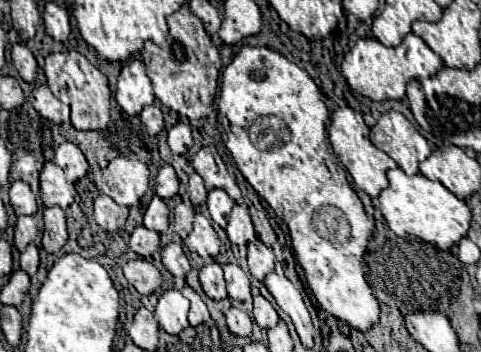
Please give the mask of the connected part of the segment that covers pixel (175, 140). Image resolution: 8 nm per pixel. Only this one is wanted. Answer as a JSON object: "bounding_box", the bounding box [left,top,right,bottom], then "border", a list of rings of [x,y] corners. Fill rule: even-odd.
{"bounding_box":[168,123,192,155],"border":[[[176,123],[176,125],[168,131],[168,145],[170,145],[172,153],[186,155],[188,149],[192,147],[190,125],[188,125],[188,123]]]}

